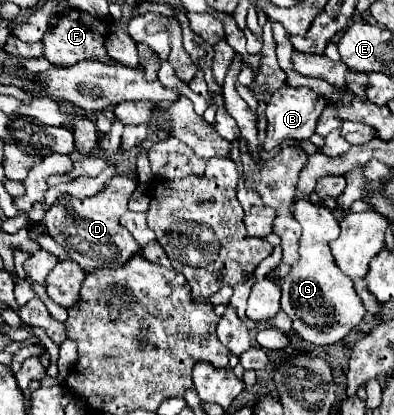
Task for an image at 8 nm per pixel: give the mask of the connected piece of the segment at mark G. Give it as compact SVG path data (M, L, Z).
M304 198L294 202L294 218L302 226L300 260L282 280L282 310L290 316L294 332L314 346L332 346L342 342L364 318L364 306L354 290L354 284L344 276L330 252L328 242L338 238L340 226L332 210L322 204L312 204Z

